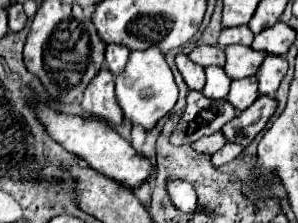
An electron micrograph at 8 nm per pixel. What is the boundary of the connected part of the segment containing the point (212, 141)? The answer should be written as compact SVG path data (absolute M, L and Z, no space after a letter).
M216 132L216 134L212 134L212 136L206 136L206 138L200 138L200 140L196 140L196 142L192 144L192 148L194 148L196 152L214 154L214 152L218 152L218 150L220 150L224 144L226 144L226 140L224 140L224 134L222 134L222 132Z

